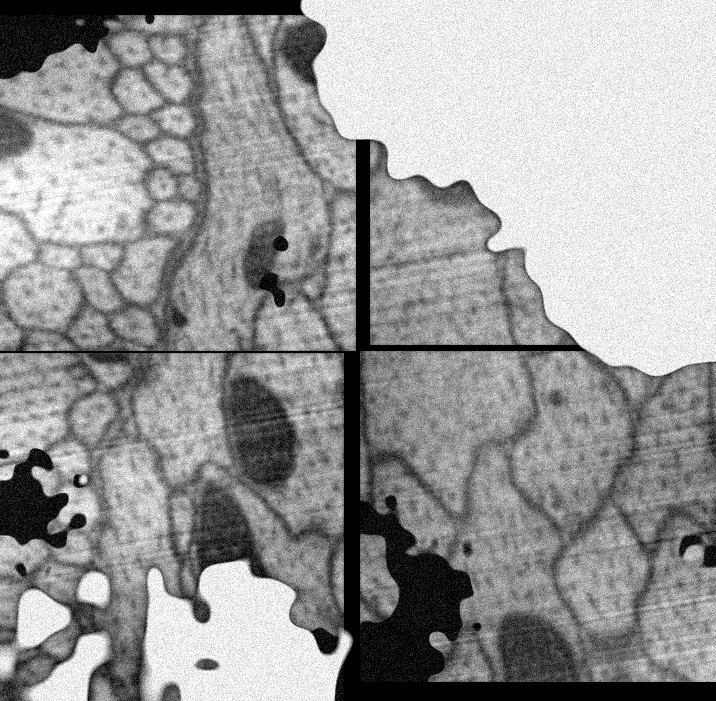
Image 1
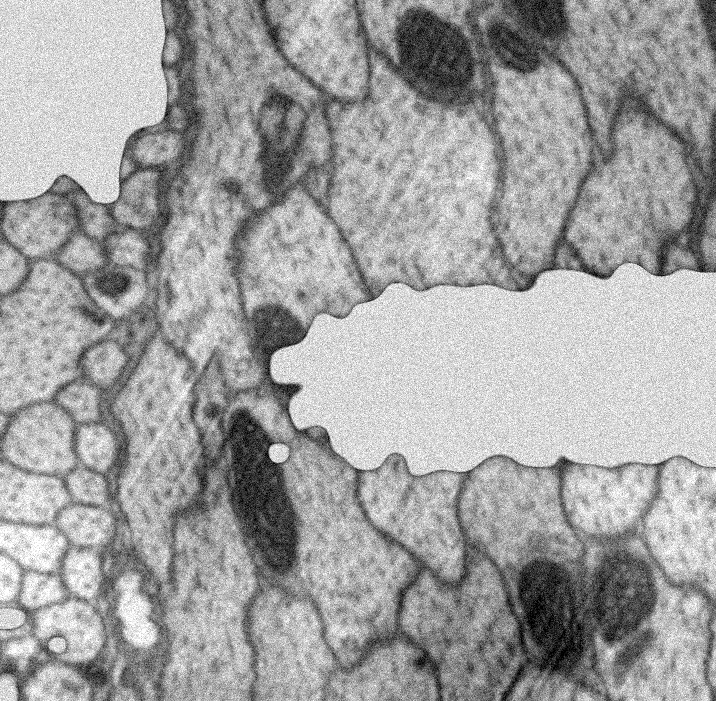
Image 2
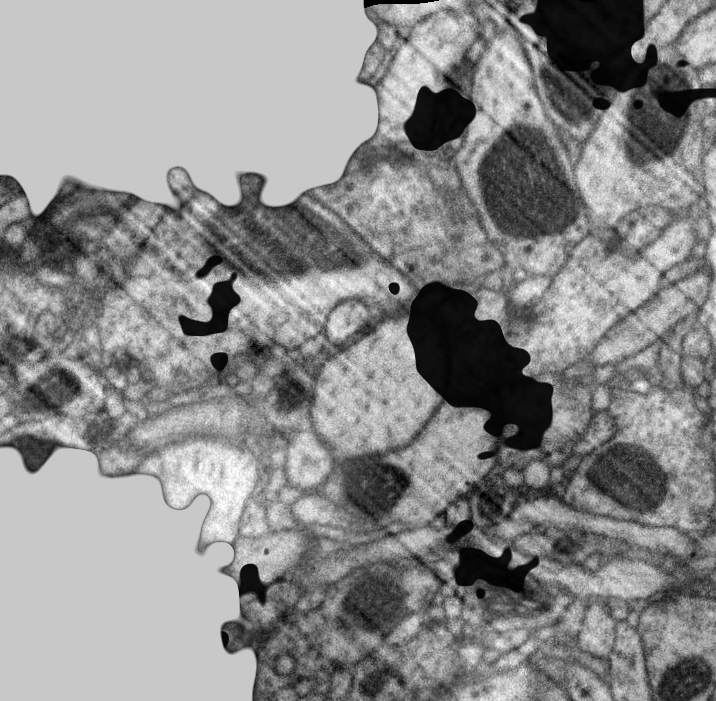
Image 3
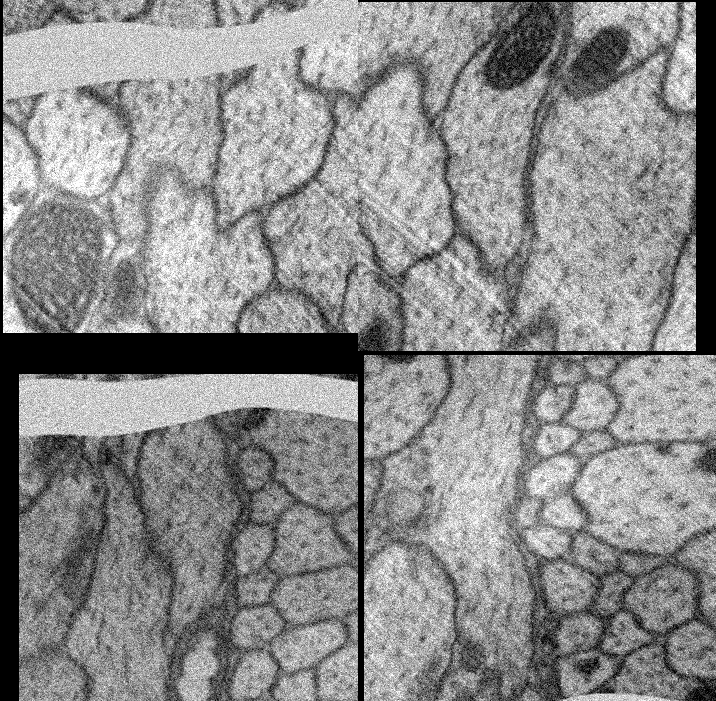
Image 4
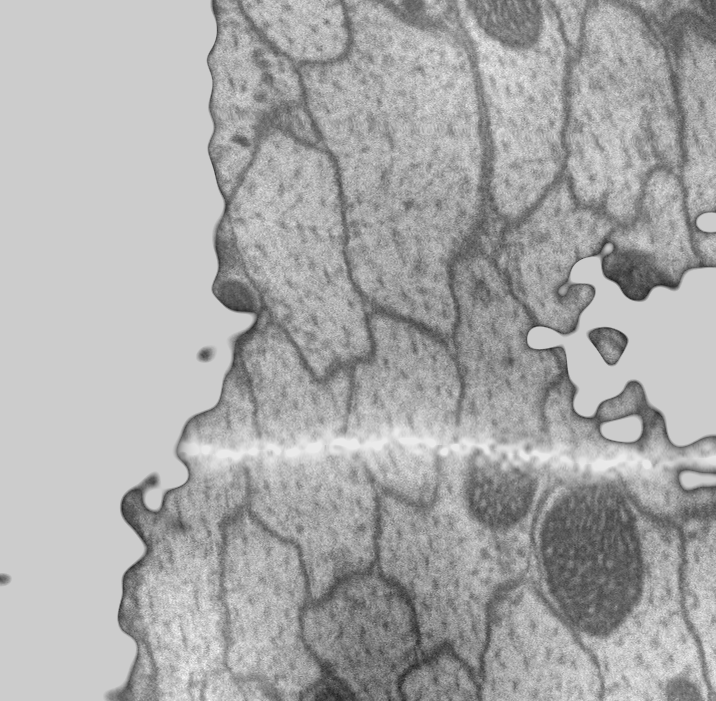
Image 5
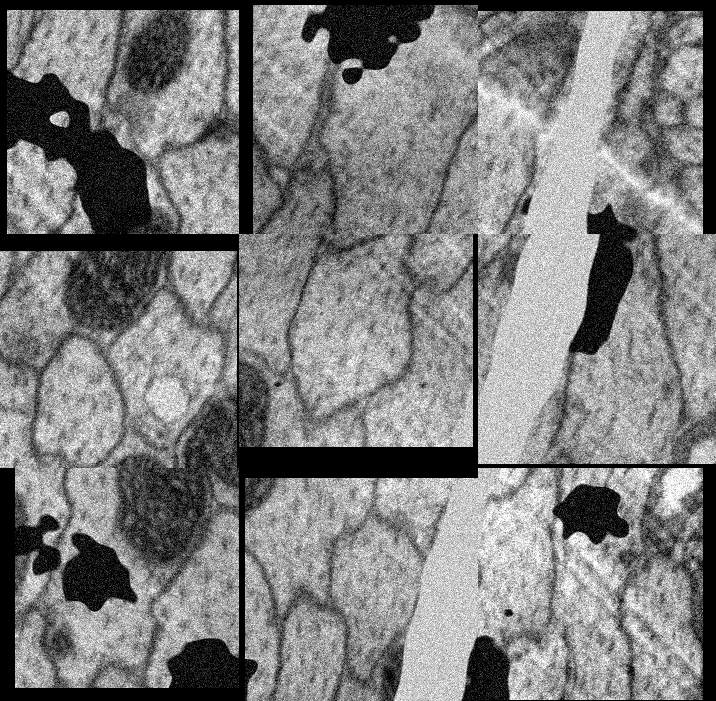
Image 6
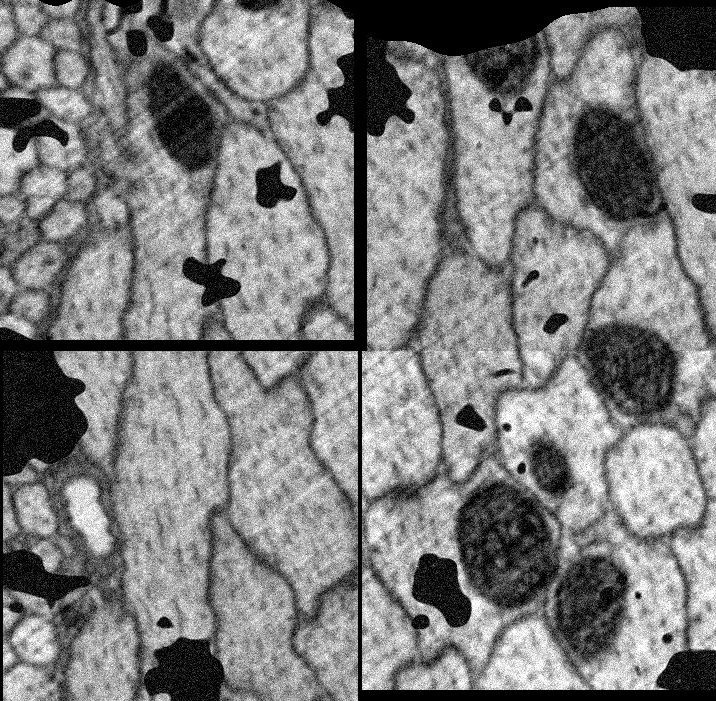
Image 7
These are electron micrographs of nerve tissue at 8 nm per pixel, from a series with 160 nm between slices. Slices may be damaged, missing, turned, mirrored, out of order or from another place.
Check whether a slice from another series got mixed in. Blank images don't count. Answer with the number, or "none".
3

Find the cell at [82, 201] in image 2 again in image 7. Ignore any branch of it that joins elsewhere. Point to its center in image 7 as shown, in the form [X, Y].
[21, 236]

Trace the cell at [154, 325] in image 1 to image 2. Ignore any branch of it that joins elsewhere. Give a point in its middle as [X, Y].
[125, 247]

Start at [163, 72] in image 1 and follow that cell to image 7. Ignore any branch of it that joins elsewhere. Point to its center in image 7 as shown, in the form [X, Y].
[72, 69]

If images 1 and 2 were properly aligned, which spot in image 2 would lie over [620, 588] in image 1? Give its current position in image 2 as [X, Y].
[642, 540]

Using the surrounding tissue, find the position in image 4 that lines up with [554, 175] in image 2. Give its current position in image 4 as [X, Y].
[460, 195]

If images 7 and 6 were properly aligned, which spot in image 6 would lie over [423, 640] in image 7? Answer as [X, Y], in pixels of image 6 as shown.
[325, 545]

